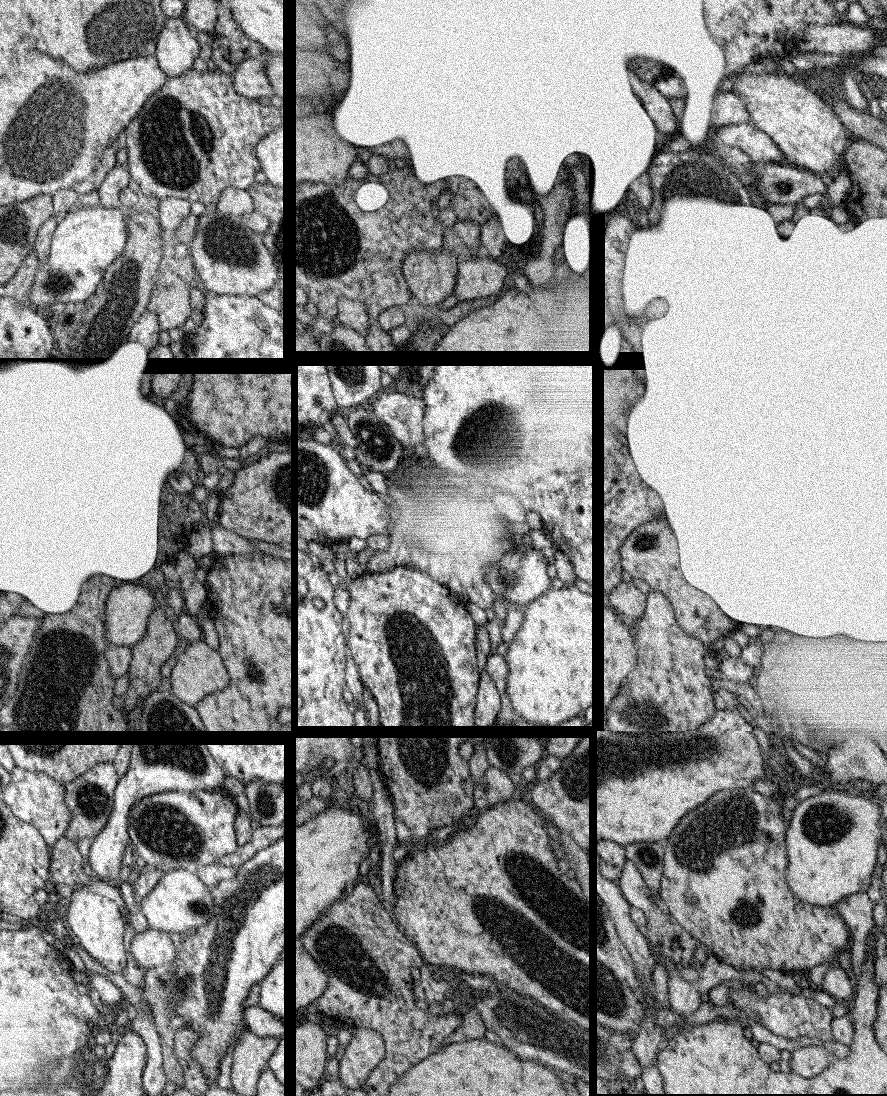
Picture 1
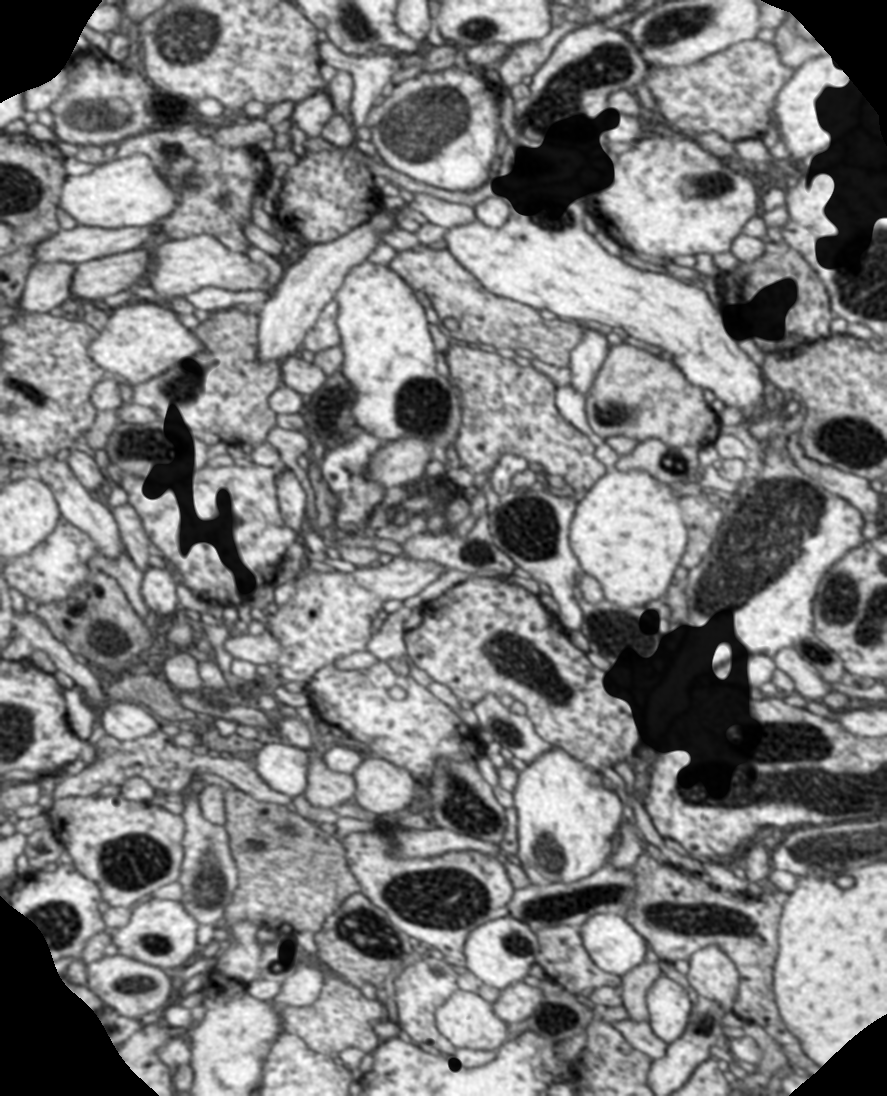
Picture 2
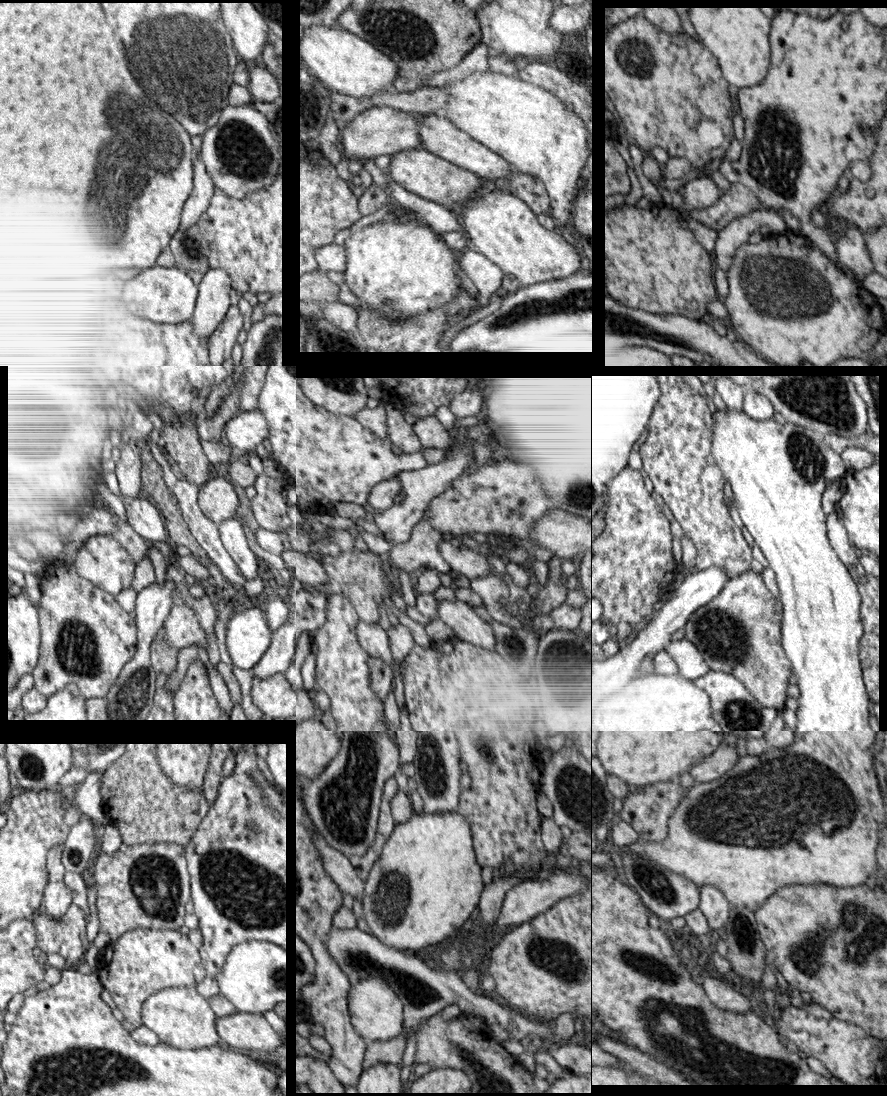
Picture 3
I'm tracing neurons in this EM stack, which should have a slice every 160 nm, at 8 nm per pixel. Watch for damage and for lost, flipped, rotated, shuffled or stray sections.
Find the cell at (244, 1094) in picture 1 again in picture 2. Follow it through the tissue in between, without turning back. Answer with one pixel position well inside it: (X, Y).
(634, 985)

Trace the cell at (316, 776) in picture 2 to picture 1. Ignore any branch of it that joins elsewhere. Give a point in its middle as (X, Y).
(148, 657)

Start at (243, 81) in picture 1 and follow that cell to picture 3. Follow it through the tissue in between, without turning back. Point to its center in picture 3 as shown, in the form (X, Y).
(380, 131)

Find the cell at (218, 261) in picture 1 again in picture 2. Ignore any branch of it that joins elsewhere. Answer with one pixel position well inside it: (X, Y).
(164, 450)

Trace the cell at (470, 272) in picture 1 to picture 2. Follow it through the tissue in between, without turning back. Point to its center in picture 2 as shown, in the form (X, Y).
(325, 334)

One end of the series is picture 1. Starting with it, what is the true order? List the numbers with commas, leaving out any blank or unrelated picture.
1, 2, 3

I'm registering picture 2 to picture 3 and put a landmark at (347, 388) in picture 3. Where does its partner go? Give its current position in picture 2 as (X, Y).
(201, 445)

